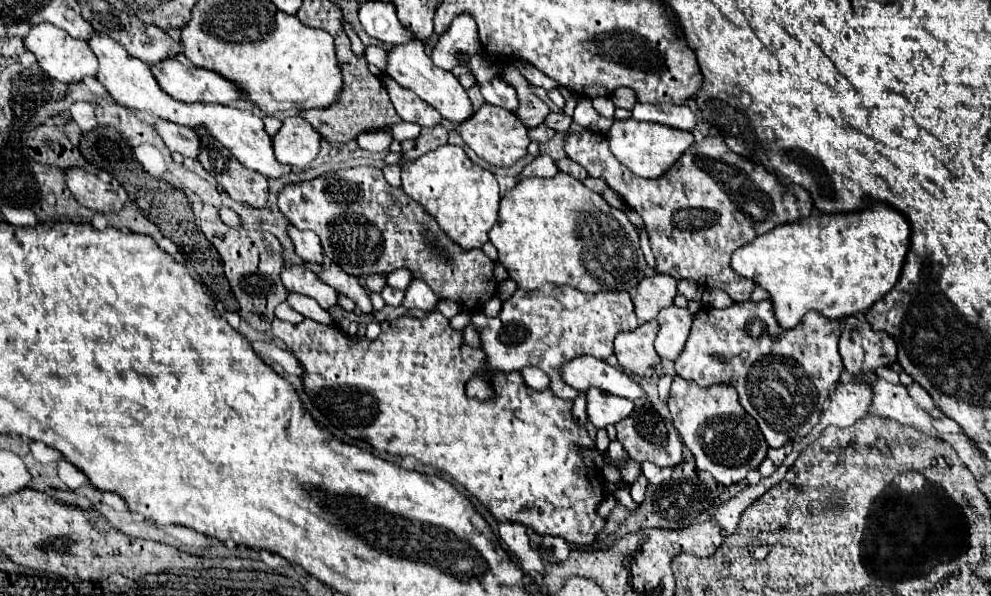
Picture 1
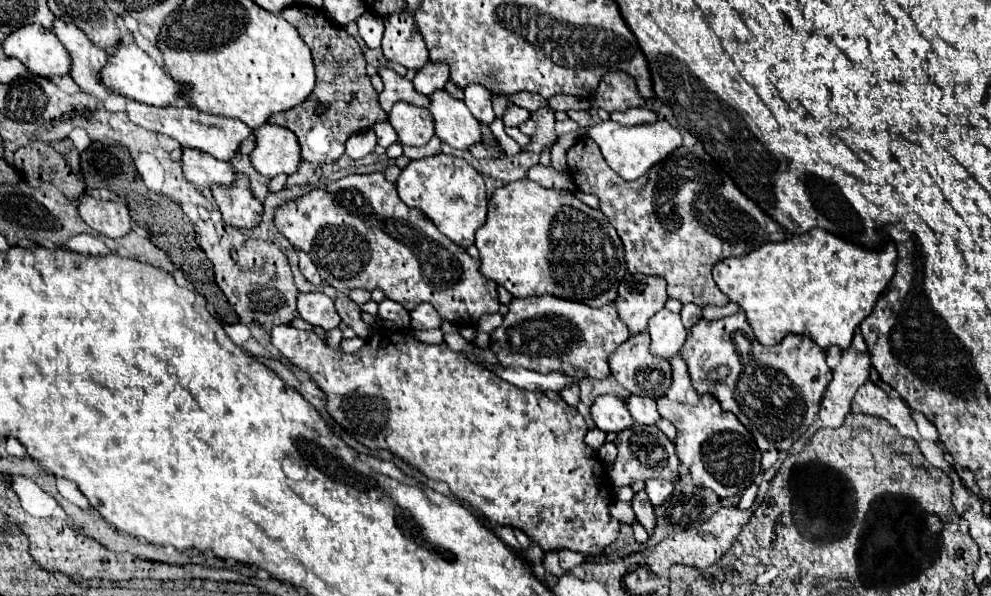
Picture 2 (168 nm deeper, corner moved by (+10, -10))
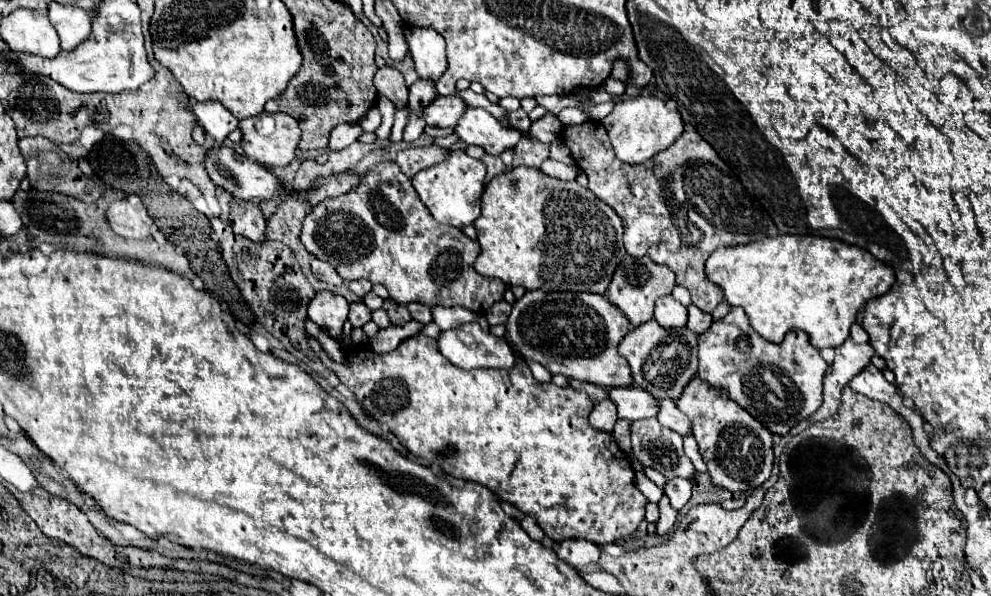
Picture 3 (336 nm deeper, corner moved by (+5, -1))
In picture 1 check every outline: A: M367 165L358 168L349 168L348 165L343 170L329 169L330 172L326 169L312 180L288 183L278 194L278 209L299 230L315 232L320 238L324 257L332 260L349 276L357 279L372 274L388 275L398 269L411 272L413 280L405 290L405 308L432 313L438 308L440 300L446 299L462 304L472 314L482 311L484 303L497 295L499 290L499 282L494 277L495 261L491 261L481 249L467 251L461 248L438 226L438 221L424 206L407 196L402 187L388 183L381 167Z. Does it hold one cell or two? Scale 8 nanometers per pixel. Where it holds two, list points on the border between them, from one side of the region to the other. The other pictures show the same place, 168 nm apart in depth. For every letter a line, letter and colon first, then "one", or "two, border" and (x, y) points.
A: two, border (413, 279), (421, 279), (441, 298)

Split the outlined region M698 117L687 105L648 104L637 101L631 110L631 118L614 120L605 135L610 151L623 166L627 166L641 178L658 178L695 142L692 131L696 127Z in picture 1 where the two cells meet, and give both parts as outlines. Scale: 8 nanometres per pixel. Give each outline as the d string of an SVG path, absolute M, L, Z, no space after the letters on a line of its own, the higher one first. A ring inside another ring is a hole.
M635 102L631 118L642 122L654 122L671 128L692 132L696 127L698 115L687 105L648 104Z
M634 118L614 120L605 134L609 142L610 151L618 158L623 166L627 166L632 173L641 178L658 178L662 176L682 153L695 141L692 132L663 126L654 122L642 122Z

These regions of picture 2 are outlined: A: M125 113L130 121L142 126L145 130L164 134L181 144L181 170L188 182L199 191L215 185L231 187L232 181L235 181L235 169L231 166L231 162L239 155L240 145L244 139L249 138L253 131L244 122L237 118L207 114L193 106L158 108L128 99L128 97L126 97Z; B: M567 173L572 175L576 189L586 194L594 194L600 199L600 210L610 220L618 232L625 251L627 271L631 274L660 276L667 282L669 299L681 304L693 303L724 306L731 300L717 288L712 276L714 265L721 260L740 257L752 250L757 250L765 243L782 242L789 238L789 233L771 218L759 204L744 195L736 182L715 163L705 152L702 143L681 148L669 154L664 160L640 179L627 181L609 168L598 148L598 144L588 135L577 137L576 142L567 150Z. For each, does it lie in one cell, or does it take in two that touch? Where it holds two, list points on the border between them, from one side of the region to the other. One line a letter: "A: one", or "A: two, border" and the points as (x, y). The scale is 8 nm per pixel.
A: two, border (182, 147), (194, 147), (205, 151), (213, 157), (230, 162)
B: one

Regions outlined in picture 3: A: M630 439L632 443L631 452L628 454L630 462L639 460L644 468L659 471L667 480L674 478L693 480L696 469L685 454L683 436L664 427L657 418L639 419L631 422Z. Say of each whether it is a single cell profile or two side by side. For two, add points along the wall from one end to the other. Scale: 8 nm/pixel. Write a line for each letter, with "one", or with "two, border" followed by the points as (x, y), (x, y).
A: one

